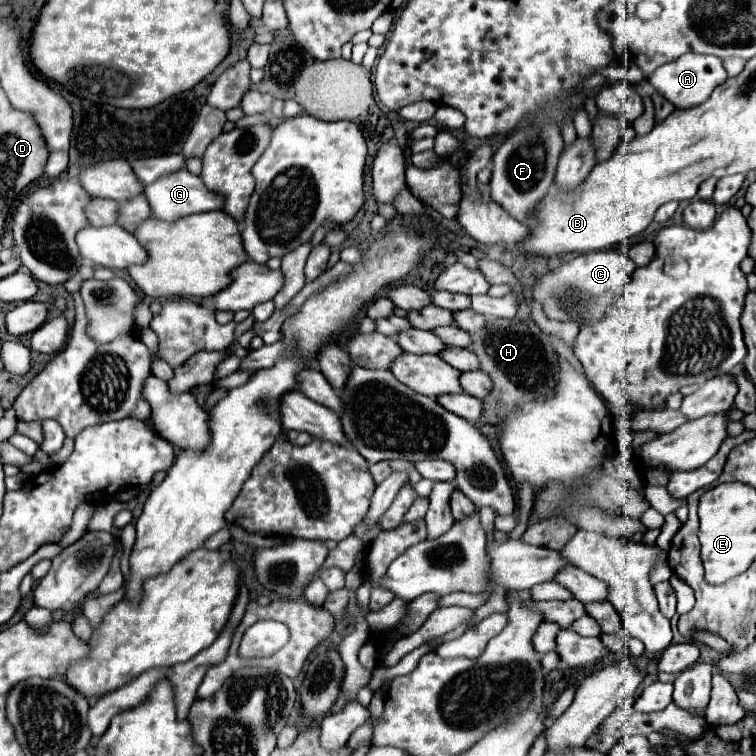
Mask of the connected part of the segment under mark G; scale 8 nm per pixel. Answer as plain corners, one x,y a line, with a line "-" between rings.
187,169
173,171
159,177
145,187
145,197
151,205
151,213
163,221
175,221
183,215
221,209
221,197
211,193
201,177

